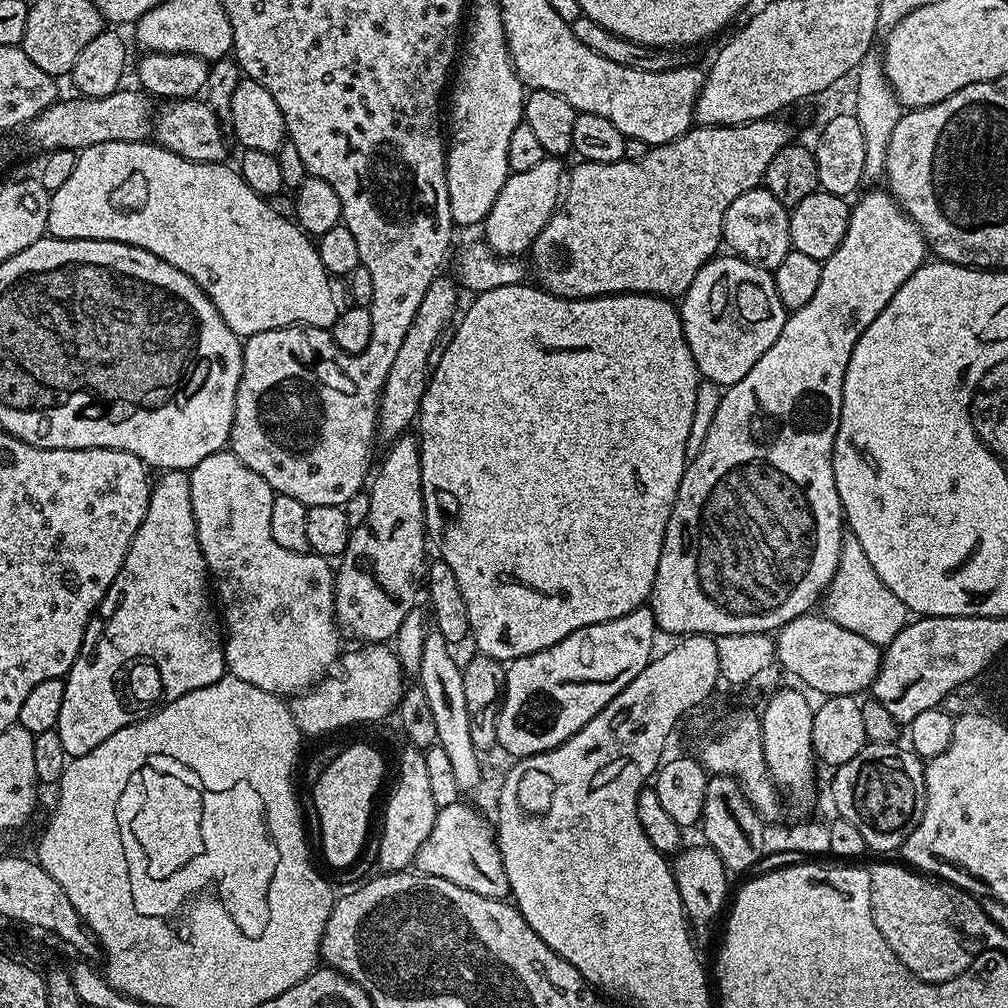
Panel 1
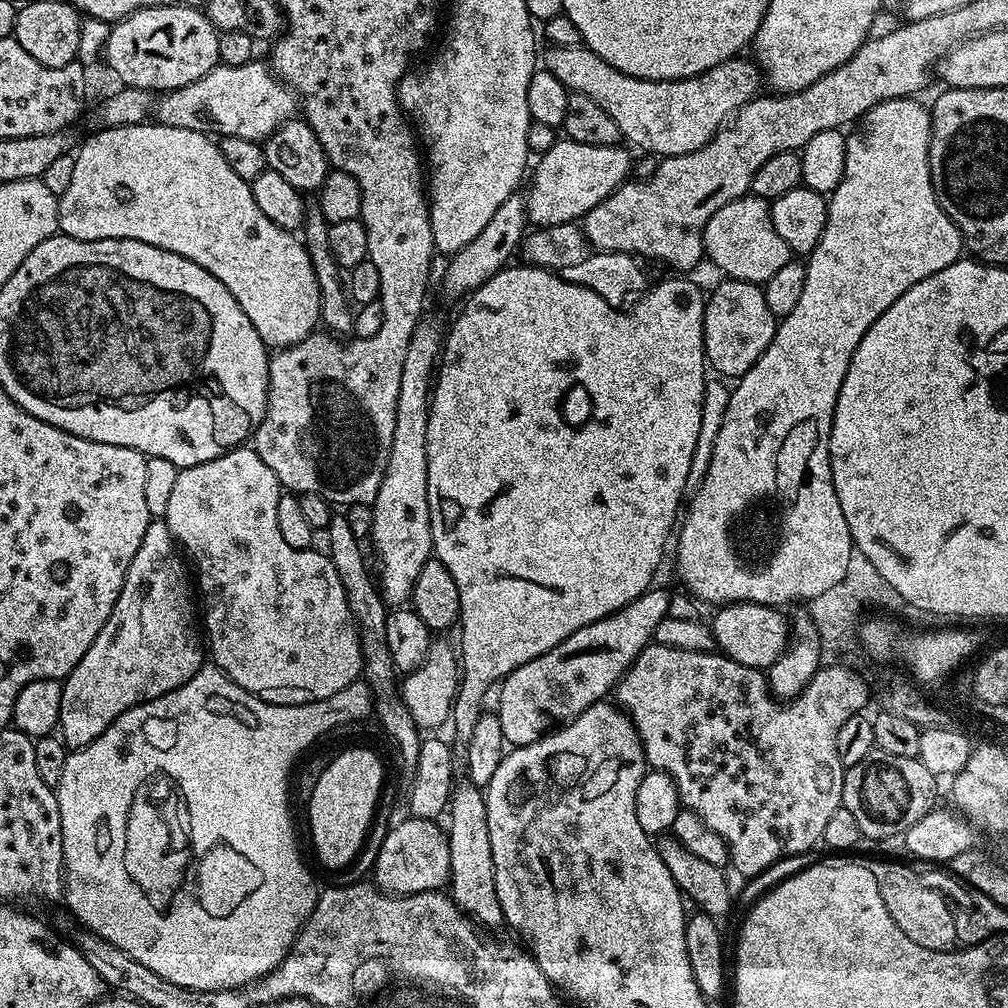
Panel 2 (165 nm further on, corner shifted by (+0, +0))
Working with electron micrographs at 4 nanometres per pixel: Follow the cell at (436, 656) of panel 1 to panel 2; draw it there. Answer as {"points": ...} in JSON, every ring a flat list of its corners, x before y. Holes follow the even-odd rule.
{"points":[[471,782,457,783,446,809,446,831,450,842,450,895,454,903,485,929,504,924,502,906,494,882,494,854,490,850,490,826,486,826,484,792]]}

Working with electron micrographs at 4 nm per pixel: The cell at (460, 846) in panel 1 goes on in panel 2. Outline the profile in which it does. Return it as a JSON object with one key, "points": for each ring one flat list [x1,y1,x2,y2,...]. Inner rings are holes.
{"points":[[417,816,407,819,401,824,393,823,385,835,385,840,378,850,374,867,375,887,390,896,413,896,419,892,439,892,452,879,450,874,450,842,447,831,441,825,439,828,439,823,436,820,423,820]]}

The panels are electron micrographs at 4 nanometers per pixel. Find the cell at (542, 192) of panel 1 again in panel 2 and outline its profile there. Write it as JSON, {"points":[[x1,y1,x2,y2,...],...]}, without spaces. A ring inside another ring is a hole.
{"points":[[567,138,557,139,556,144,550,146,550,150,546,150,546,154,542,154,535,161,536,169,534,169,535,164,531,169,532,185,526,188,529,221,536,228,549,228,559,224,583,221,587,212,594,210,598,202,605,200,629,179,633,163,633,153,624,146,586,146,582,142,574,142]]}

